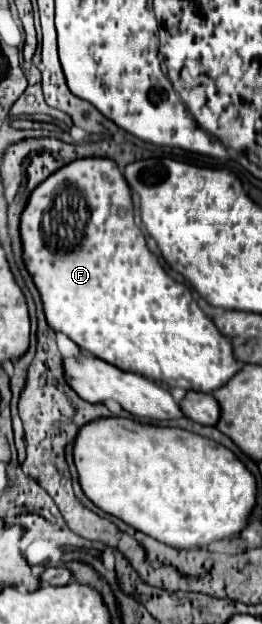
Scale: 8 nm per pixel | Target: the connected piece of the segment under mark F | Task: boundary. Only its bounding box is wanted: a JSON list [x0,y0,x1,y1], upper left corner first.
[19,158,243,392]

